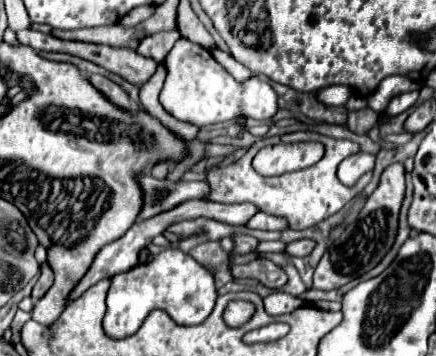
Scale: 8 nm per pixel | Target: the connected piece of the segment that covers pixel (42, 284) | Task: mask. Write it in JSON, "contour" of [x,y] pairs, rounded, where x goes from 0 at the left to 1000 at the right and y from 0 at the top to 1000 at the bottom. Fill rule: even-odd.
{"contour":[[[99,742],[94,747],[94,775],[89,775],[89,787],[85,787],[85,798],[80,798],[76,820],[71,820],[71,837],[89,843],[117,809],[117,798],[122,798],[122,758],[117,758],[117,747]]]}

